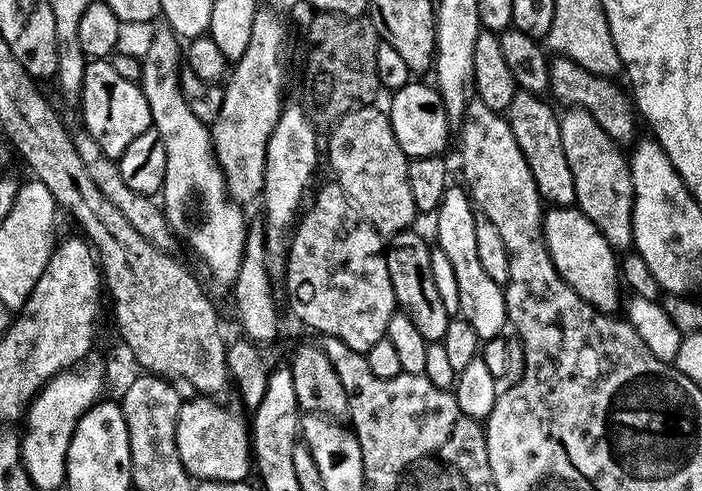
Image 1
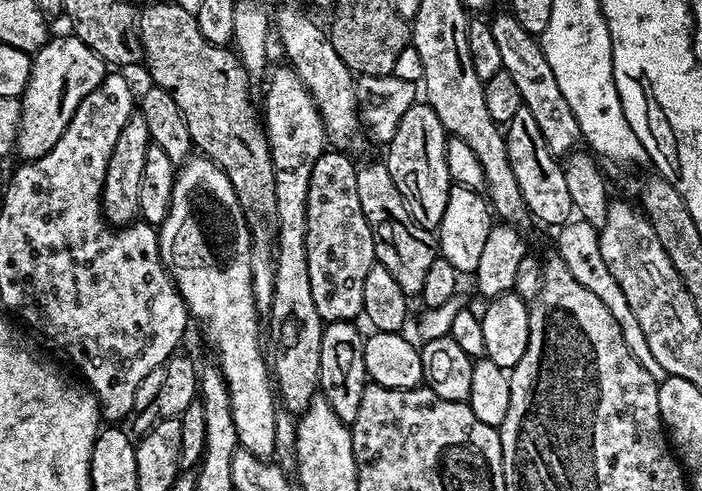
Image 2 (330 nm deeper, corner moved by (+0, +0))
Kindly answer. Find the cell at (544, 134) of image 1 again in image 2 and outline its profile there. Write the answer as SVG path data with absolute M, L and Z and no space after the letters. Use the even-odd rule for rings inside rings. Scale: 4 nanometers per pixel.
M522 107L518 114L514 114L514 118L506 126L504 141L506 154L510 154L510 170L514 170L518 190L522 190L522 198L529 213L533 217L537 216L544 224L567 224L574 209L570 202L570 190L566 190L564 169L561 161L554 154L550 154L550 146L546 146L546 138L542 138L542 130L538 130L530 110Z

